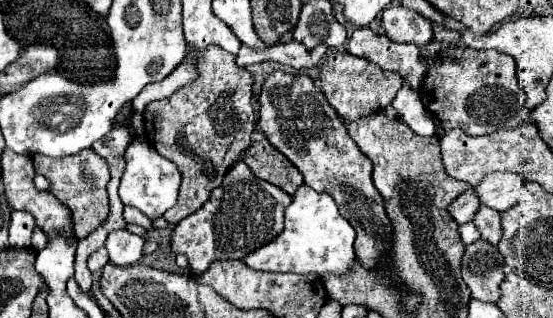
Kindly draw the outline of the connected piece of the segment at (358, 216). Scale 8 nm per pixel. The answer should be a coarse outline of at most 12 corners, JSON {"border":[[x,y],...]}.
{"border":[[269,73],[259,129],[335,199],[361,265],[389,253],[371,161],[305,73]]}

